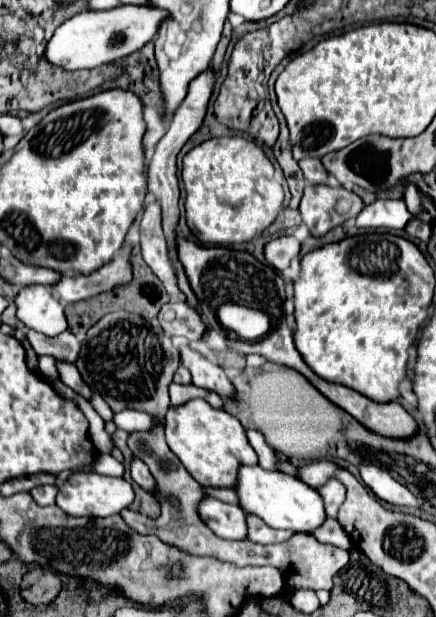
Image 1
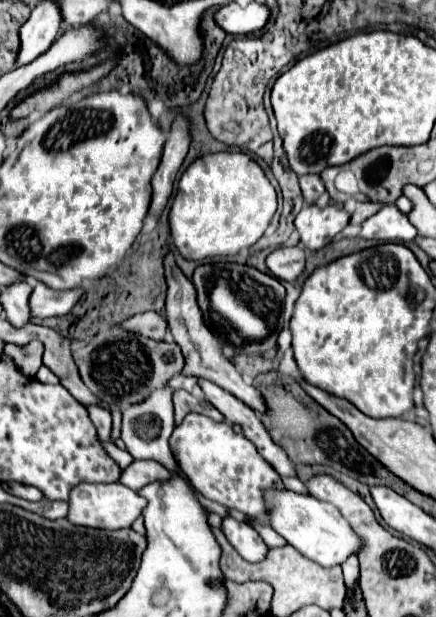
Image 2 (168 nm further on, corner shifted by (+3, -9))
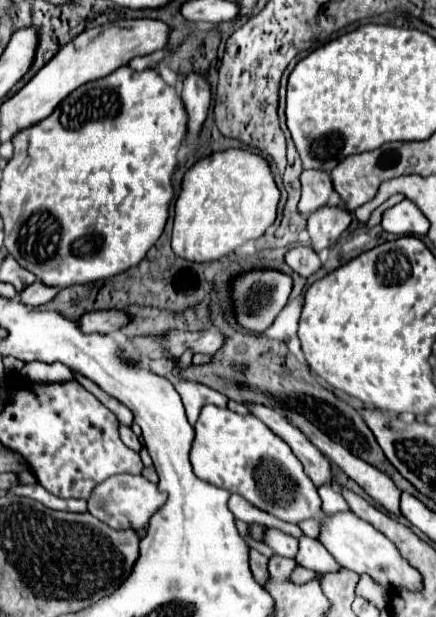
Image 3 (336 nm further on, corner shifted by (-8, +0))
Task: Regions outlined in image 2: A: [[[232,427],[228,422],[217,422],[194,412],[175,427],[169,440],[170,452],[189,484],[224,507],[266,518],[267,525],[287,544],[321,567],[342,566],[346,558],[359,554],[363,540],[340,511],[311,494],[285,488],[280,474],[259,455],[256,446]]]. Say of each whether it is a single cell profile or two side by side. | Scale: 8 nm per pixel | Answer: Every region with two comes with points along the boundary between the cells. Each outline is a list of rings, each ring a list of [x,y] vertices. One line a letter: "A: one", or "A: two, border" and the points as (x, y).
A: two, border (285, 488), (268, 487), (262, 493), (266, 511), (264, 515), (266, 517)

